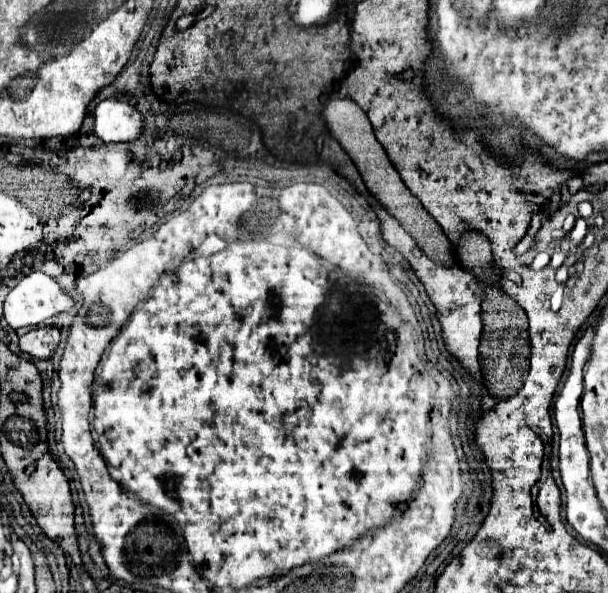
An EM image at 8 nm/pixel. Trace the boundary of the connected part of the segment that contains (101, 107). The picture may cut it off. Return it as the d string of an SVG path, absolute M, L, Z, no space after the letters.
M105 99L95 109L93 133L105 143L135 141L143 133L145 123L139 109L119 99Z

